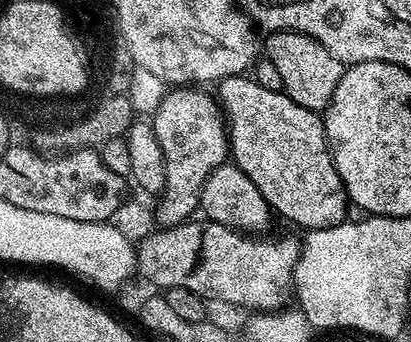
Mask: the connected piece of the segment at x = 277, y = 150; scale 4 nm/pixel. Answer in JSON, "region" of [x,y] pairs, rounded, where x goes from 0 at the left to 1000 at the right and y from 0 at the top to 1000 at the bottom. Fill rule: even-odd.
{"region":[[[601,219],[552,225],[530,240],[528,260],[528,292],[557,368],[560,468],[586,500],[596,500],[606,523],[616,523],[625,558],[645,570],[662,614],[676,632],[681,623],[693,643],[730,658],[737,675],[805,667],[832,649],[847,632],[849,591],[830,512],[820,512],[820,488],[805,462],[805,430],[796,421],[783,339],[764,319],[713,301],[713,289],[703,289],[691,269],[645,266],[645,254],[635,254]]]}

